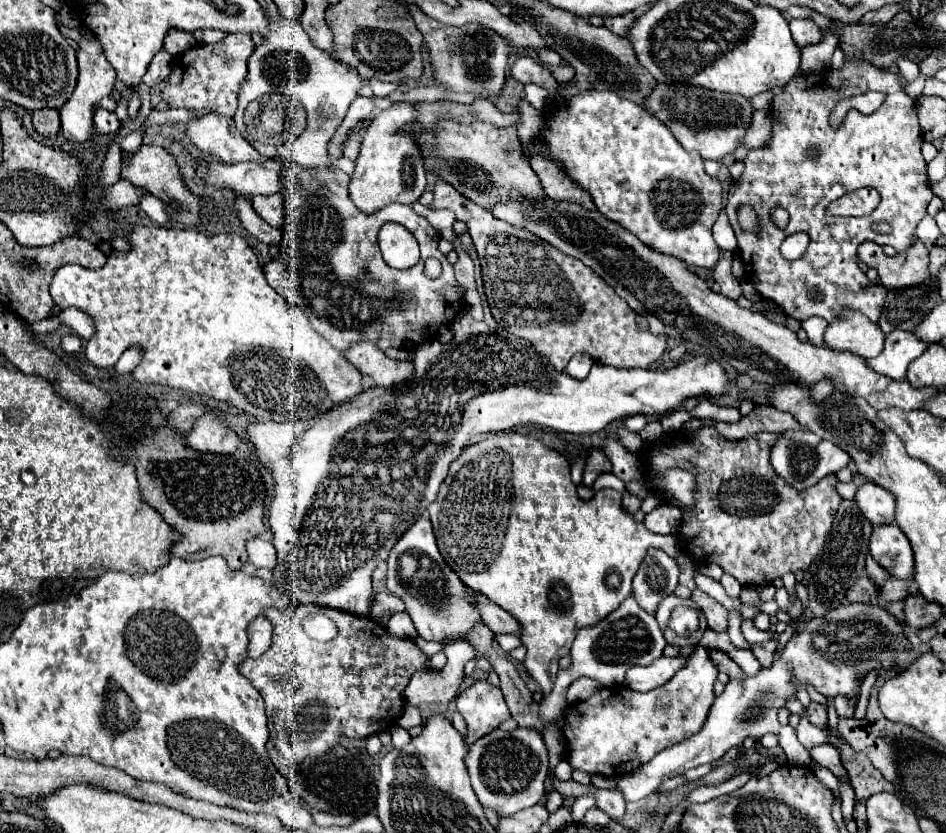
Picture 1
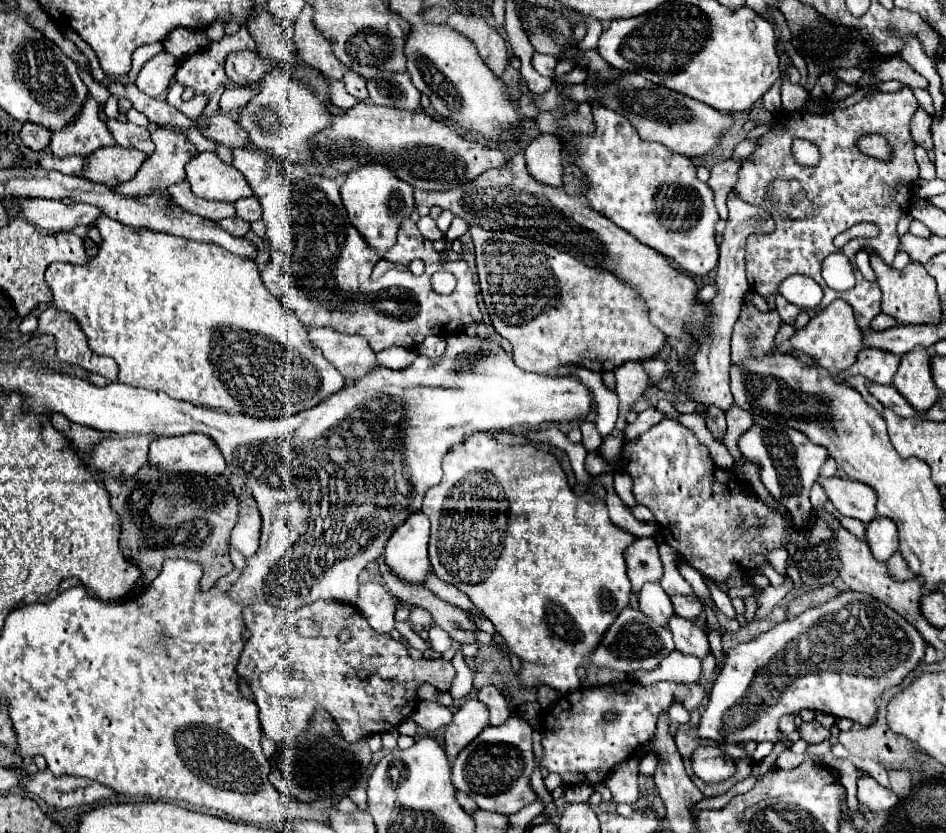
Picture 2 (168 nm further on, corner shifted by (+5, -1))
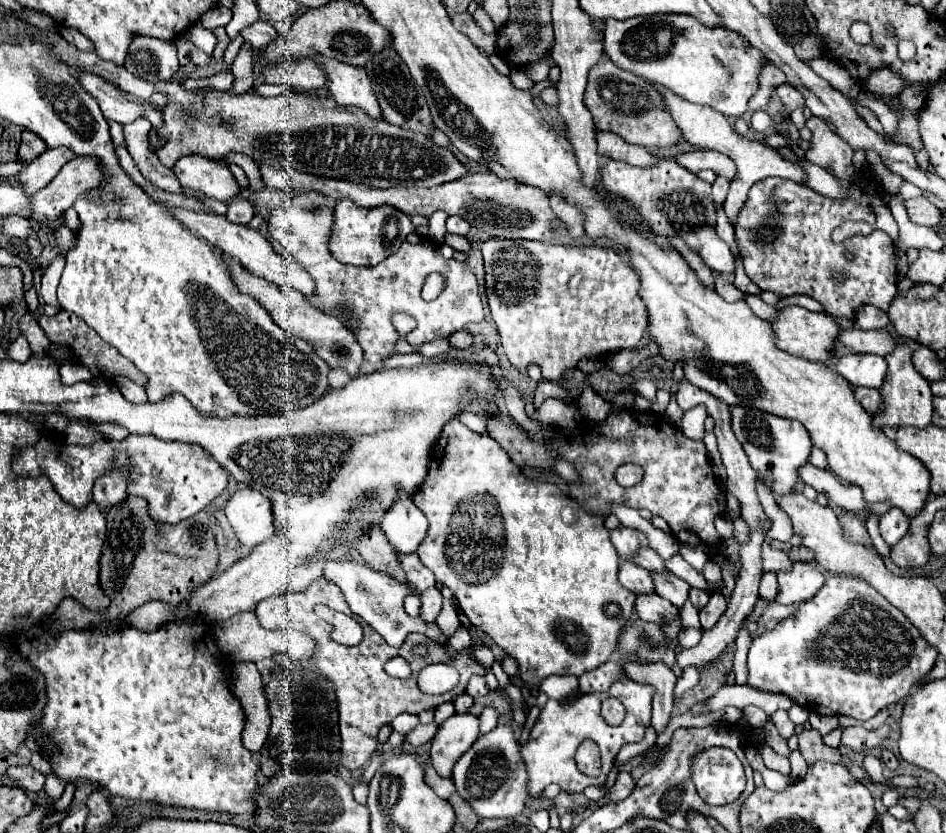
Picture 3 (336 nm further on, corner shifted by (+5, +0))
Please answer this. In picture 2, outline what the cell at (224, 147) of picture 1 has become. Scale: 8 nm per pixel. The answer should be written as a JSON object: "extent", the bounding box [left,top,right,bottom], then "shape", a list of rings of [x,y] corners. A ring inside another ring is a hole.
{"extent":[233,149,481,353],"shape":[[[233,149],[233,167],[245,175],[245,179],[251,183],[253,195],[263,207],[263,223],[267,227],[267,241],[271,243],[271,259],[261,271],[263,285],[277,301],[281,301],[291,313],[295,313],[295,317],[305,327],[333,327],[339,333],[361,335],[367,339],[371,349],[379,353],[393,345],[415,349],[429,335],[451,335],[465,331],[471,323],[481,323],[475,281],[469,265],[463,259],[457,259],[453,263],[441,261],[441,255],[433,249],[433,243],[421,235],[413,219],[403,221],[395,247],[389,249],[385,257],[377,257],[367,241],[355,231],[355,227],[351,227],[339,197],[339,187],[333,179],[311,177],[303,167],[295,167],[295,171],[287,175],[283,167],[279,167],[279,163],[275,163],[273,159],[267,159],[259,151],[247,149]],[[381,259],[391,263],[391,267],[379,281],[371,281],[371,271]],[[413,259],[421,259],[425,263],[425,273],[419,277],[407,271]],[[441,269],[451,271],[457,277],[455,293],[447,297],[431,291],[431,275]],[[365,295],[371,295],[373,301],[365,303]]]}

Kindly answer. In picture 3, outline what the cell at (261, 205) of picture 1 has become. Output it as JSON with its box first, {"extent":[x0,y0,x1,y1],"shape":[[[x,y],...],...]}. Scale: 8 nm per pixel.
{"extent":[227,196,255,224],"shape":[[[235,196],[229,204],[229,210],[227,210],[227,220],[235,222],[235,224],[247,224],[253,216],[255,216],[255,210],[253,210],[253,204],[241,196]]]}

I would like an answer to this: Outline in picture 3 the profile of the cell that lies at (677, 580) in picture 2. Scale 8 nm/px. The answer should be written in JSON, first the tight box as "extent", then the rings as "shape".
{"extent":[635,548,667,572],"shape":[[[643,548],[643,550],[639,552],[639,556],[635,558],[635,564],[643,566],[643,568],[649,570],[649,572],[667,572],[665,560],[663,560],[655,550],[651,550],[651,548]]]}

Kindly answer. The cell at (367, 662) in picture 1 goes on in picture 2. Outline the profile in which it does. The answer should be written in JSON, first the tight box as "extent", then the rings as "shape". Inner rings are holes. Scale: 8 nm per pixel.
{"extent":[237,601,455,745],"shape":[[[315,601],[315,603],[303,605],[293,611],[293,613],[287,613],[287,615],[281,615],[281,609],[279,609],[279,607],[271,607],[271,605],[251,605],[251,607],[245,607],[245,609],[243,609],[243,619],[245,619],[245,627],[251,631],[251,639],[245,643],[245,649],[243,649],[241,659],[239,659],[239,665],[237,665],[237,673],[239,673],[241,677],[245,677],[245,679],[251,683],[251,691],[253,691],[255,703],[257,703],[257,707],[259,707],[259,719],[261,719],[263,731],[265,731],[277,745],[279,745],[281,741],[285,741],[285,739],[297,737],[297,735],[301,735],[303,731],[307,731],[311,713],[313,713],[317,707],[321,707],[321,709],[325,709],[325,711],[329,711],[329,713],[333,715],[333,719],[339,727],[341,736],[349,743],[355,743],[359,741],[359,739],[365,739],[365,737],[369,737],[369,735],[373,735],[373,733],[385,733],[385,731],[389,731],[391,727],[397,727],[399,723],[403,723],[403,721],[415,711],[415,707],[417,707],[419,701],[421,701],[419,695],[417,695],[419,685],[431,683],[439,693],[445,693],[445,691],[449,691],[449,687],[451,687],[451,683],[453,683],[453,679],[455,679],[455,667],[453,667],[449,661],[443,661],[443,659],[417,659],[417,661],[415,661],[415,659],[407,653],[407,649],[405,649],[397,639],[394,639],[389,634],[377,634],[376,631],[373,631],[373,629],[369,627],[369,623],[359,615],[359,611],[357,611],[353,605],[349,605],[349,603]],[[305,617],[315,619],[315,621],[319,623],[321,631],[319,631],[319,627],[317,627],[313,621],[307,621]],[[299,619],[303,619],[303,621],[299,623]],[[297,623],[299,623],[299,631],[301,631],[303,635],[307,635],[307,637],[303,637],[303,635],[297,633]],[[343,627],[347,627],[347,629],[351,631],[351,641],[349,641],[349,643],[341,643],[341,641],[337,639],[337,633],[339,633]],[[317,631],[319,631],[319,637],[313,637],[313,635],[317,635]]]}

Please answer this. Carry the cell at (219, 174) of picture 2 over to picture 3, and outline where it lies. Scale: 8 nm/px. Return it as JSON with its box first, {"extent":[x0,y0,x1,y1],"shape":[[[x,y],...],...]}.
{"extent":[173,156,241,202],"shape":[[[183,156],[173,166],[175,176],[179,178],[183,188],[197,190],[205,194],[207,198],[217,198],[223,202],[229,202],[235,198],[241,188],[231,174],[231,170],[215,160],[201,158],[201,156]]]}

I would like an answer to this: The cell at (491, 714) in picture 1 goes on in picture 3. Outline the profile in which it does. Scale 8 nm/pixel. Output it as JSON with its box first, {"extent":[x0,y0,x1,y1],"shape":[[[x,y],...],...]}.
{"extent":[431,712,479,778],"shape":[[[465,712],[447,718],[439,726],[431,746],[431,764],[437,770],[437,774],[449,778],[455,760],[463,752],[467,752],[477,738],[479,738],[479,716]]]}

